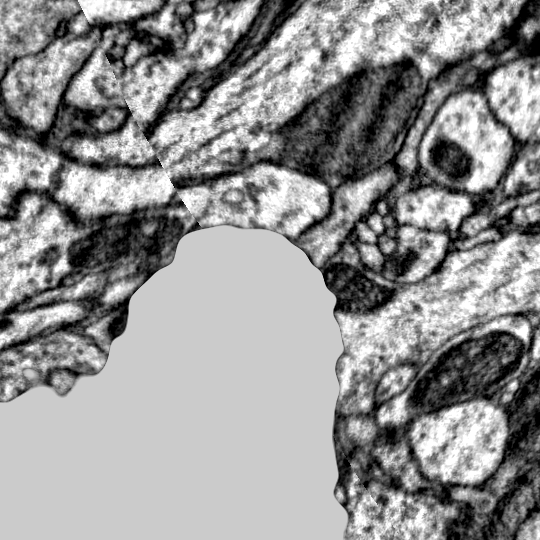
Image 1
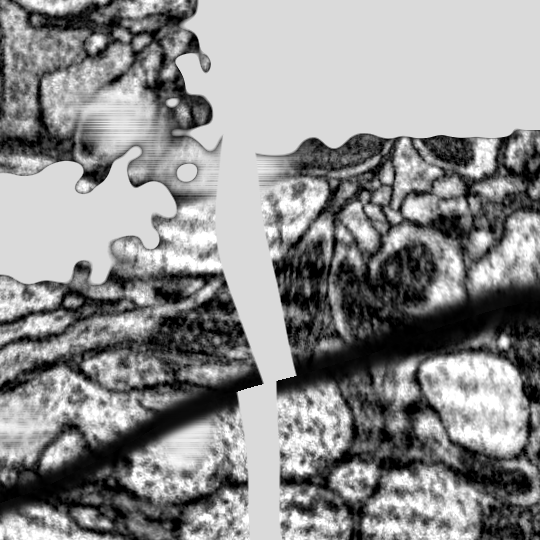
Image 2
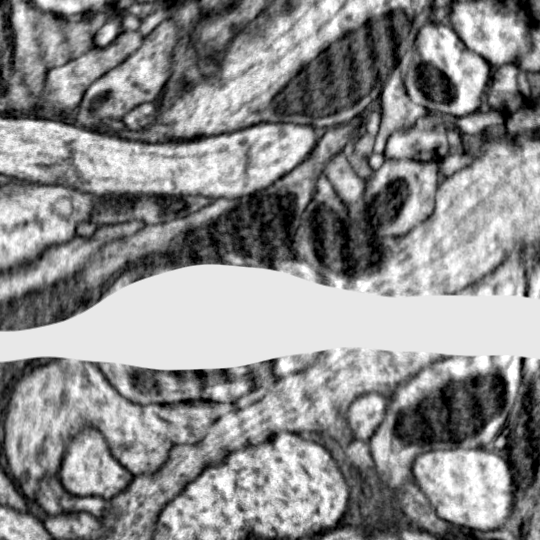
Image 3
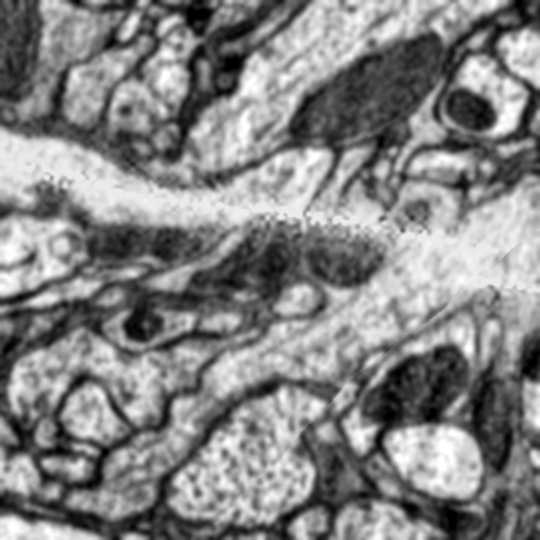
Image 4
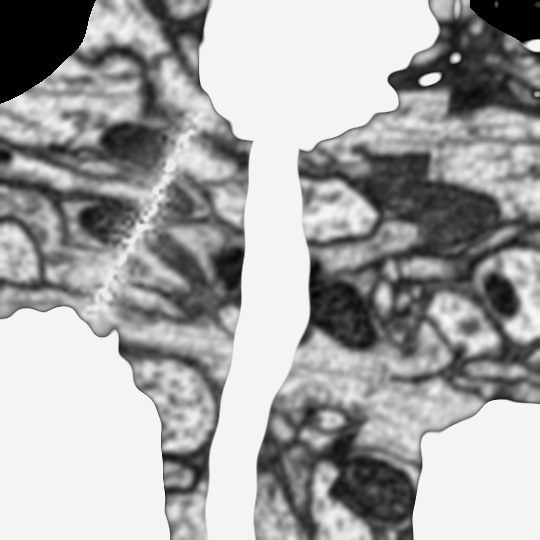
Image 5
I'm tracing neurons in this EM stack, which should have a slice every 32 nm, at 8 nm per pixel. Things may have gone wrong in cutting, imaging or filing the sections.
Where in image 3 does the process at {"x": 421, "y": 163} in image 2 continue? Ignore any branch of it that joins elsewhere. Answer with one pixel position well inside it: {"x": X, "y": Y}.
{"x": 397, "y": 111}

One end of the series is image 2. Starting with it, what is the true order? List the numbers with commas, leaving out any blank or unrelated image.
2, 3, 4, 1, 5

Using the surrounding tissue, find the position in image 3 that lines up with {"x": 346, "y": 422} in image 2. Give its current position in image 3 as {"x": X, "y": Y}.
{"x": 343, "y": 497}

